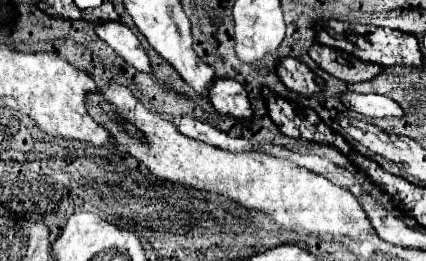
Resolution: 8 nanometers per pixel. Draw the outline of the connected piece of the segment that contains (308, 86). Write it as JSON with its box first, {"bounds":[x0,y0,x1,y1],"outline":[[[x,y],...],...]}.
{"bounds":[278,59,324,97],"outline":[[[282,59],[278,63],[278,75],[282,79],[282,83],[296,95],[300,97],[312,97],[312,95],[320,95],[320,91],[324,89],[320,83],[316,83],[316,77],[310,73],[310,69],[300,63],[298,59]]]}

